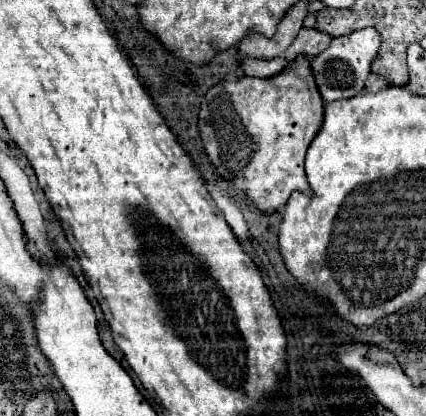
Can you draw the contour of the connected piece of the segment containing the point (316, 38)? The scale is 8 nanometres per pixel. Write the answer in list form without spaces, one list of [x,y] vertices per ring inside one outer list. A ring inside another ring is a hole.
[[[303,28],[297,34],[297,40],[289,46],[289,50],[285,52],[285,58],[291,62],[295,60],[297,54],[307,54],[307,56],[315,56],[319,52],[323,52],[329,44],[331,44],[331,36],[317,30],[317,28]]]

